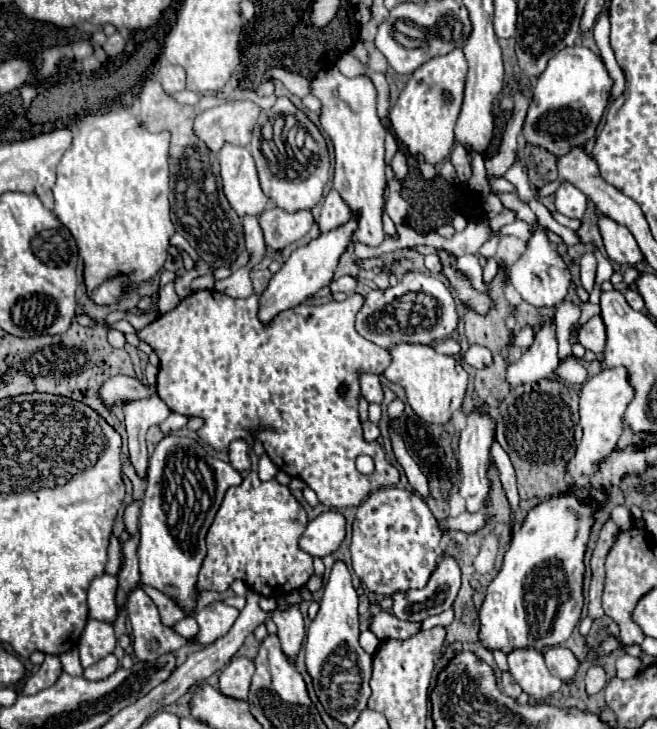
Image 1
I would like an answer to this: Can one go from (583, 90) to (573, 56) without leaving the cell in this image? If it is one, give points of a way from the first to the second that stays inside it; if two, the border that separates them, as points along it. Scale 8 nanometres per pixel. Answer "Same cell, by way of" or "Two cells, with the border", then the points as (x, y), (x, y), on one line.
Same cell, by way of (580, 73)

